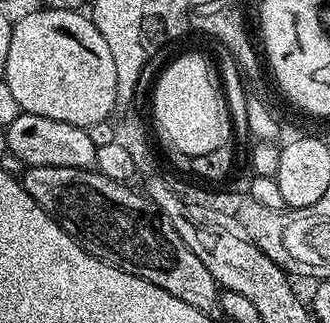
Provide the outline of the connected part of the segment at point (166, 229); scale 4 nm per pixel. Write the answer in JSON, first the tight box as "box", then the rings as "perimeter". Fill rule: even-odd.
{"box":[20,166,213,300],"perimeter":[[[28,166],[21,172],[20,181],[28,196],[32,196],[32,200],[36,200],[36,204],[40,204],[40,208],[44,208],[44,212],[48,212],[48,216],[52,216],[52,220],[56,220],[56,224],[60,224],[60,228],[64,228],[64,232],[68,232],[68,236],[72,236],[72,240],[76,240],[92,256],[111,262],[124,272],[140,276],[164,288],[164,292],[172,292],[176,300],[186,298],[186,282],[190,282],[190,278],[213,278],[212,272],[200,264],[196,252],[180,240],[170,221],[152,205],[145,193],[138,191],[137,194],[133,185],[108,180],[108,176],[95,169]]]}

